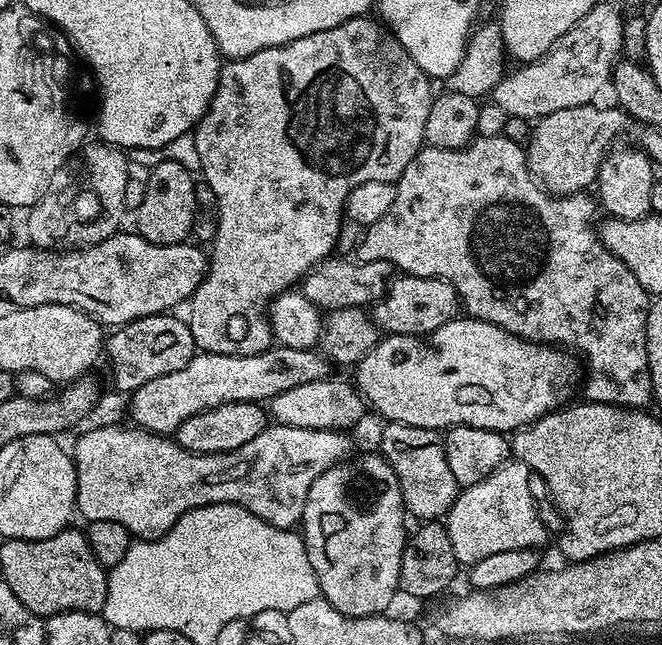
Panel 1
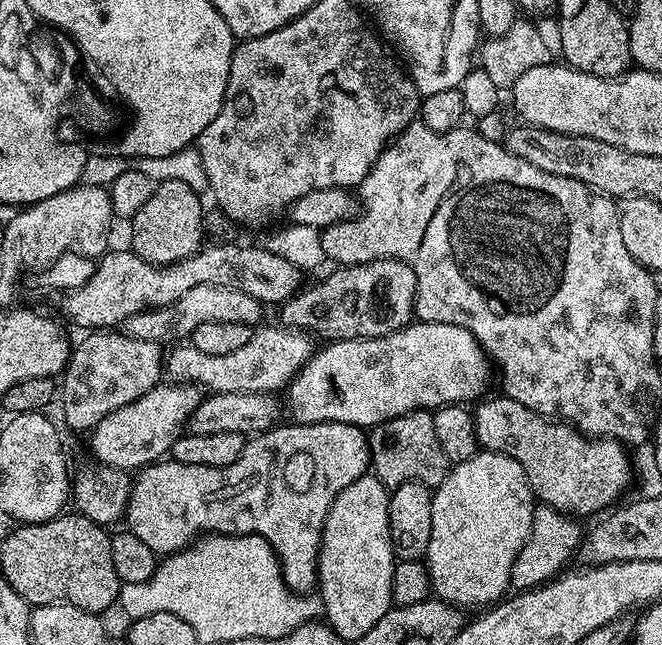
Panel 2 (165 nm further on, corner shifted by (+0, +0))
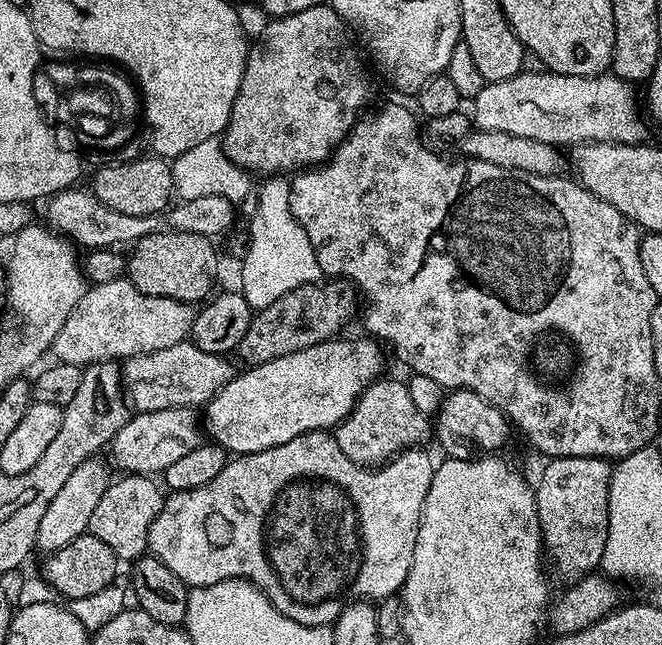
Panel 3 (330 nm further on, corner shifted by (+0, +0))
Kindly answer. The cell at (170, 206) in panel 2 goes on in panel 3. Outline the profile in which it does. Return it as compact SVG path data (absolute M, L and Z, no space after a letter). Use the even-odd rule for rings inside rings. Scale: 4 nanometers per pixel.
M169 230L150 234L131 245L132 257L129 255L126 260L127 279L131 280L132 285L138 290L142 290L142 294L150 294L158 298L174 298L191 304L207 301L213 295L216 267L220 264L219 258L216 257L216 248L212 244L215 243L209 237L196 233Z

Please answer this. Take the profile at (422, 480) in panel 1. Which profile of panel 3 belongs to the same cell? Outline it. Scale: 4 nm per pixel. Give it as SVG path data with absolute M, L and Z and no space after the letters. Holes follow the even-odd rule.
M385 378L376 379L364 393L356 400L356 405L350 410L350 414L340 424L336 425L334 435L338 442L338 450L363 468L375 468L383 466L392 460L401 452L407 452L410 448L420 448L428 440L428 435L434 432L433 425L429 417L422 414L422 410L414 407L414 402L408 393L408 385L403 379L401 380L384 380Z

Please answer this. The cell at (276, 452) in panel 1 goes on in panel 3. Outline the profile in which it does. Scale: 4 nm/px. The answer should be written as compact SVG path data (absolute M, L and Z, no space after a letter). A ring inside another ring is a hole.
M327 431L323 432L307 432L302 434L298 438L290 438L290 442L282 442L282 446L274 446L270 450L262 450L261 452L246 452L237 455L235 458L229 459L228 464L222 470L222 474L218 474L218 478L212 479L211 482L206 482L206 486L198 486L198 490L182 490L181 492L172 492L171 495L163 501L161 506L161 512L157 514L153 522L150 523L149 538L147 551L153 556L162 561L166 566L170 566L170 570L174 570L174 574L178 574L178 578L184 584L187 584L189 589L193 588L205 588L210 586L214 582L222 582L223 580L248 580L256 588L260 588L266 594L266 598L274 605L280 613L286 618L290 618L294 622L302 622L306 626L322 626L333 625L336 623L337 618L340 617L340 611L344 609L346 603L346 597L344 597L344 591L352 584L353 597L367 598L372 602L379 602L384 600L387 596L395 596L401 591L406 582L406 574L410 574L410 562L414 562L414 542L418 542L418 522L420 521L420 515L422 514L422 506L426 502L426 494L428 493L428 487L432 481L432 474L434 471L434 460L424 453L424 450L420 448L410 448L407 452L401 452L392 460L388 461L383 466L377 466L373 469L363 468L358 466L354 462L350 462L350 458L346 458L346 454L342 454L342 450L338 450L338 442L335 435L329 434Z

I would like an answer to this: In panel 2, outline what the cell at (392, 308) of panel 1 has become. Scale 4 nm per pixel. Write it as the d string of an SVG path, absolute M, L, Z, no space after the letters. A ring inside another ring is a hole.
M375 260L369 264L350 264L347 266L337 267L336 272L329 274L325 280L320 280L317 284L312 284L305 287L303 290L296 292L283 304L279 305L278 312L280 312L279 323L285 328L298 328L309 334L315 334L317 337L325 336L325 341L331 342L334 340L365 340L366 338L378 338L379 336L388 336L392 332L396 332L400 328L406 328L413 323L414 313L416 312L416 275L414 270L406 262L401 260Z

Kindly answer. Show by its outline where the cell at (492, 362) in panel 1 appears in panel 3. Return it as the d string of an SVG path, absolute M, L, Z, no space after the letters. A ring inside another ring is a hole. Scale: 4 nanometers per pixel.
M333 338L323 340L321 344L310 346L306 350L298 350L294 354L282 354L282 358L271 360L270 362L262 362L245 367L244 373L233 375L233 378L226 386L222 386L222 390L218 390L218 394L214 394L214 398L208 401L202 412L202 420L206 425L206 432L215 443L222 447L230 454L243 454L246 452L261 452L262 450L270 450L274 446L282 446L282 442L290 442L290 438L298 438L307 432L323 432L325 430L335 429L336 425L343 422L350 414L350 410L356 405L356 400L364 391L370 387L373 382L381 375L380 372L384 368L384 352L377 341L371 338L363 338L364 340L340 340L344 338Z

